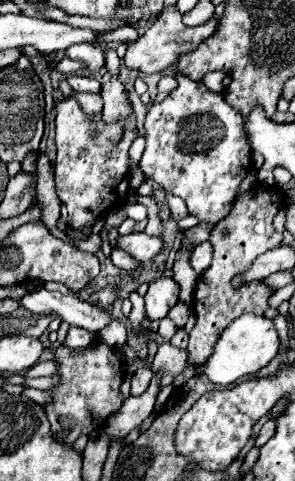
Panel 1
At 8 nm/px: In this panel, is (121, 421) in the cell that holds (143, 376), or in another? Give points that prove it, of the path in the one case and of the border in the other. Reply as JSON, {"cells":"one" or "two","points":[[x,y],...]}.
{"cells":"two","points":[[131,395],[138,397],[144,394],[144,392],[146,392],[146,390],[148,389],[150,382],[152,381],[153,375]]}

